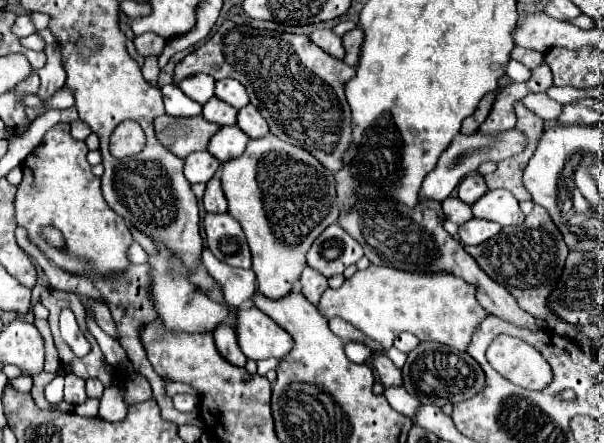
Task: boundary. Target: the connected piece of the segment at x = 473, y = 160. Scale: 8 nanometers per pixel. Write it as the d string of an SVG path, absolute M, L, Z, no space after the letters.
M511 128L511 130L503 130L497 134L473 134L473 136L455 136L453 142L449 144L449 148L439 156L437 166L431 170L431 174L425 178L419 196L421 198L431 198L431 200L445 200L453 188L471 172L475 172L483 162L491 160L495 164L499 164L501 160L513 158L517 154L521 154L527 146L527 136L519 130L519 128Z

